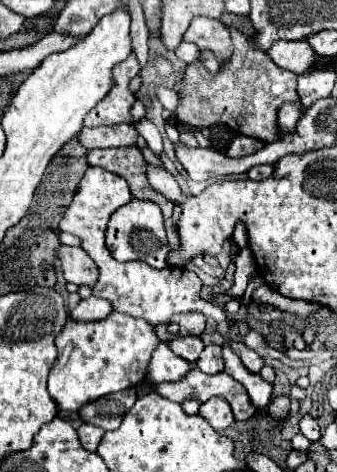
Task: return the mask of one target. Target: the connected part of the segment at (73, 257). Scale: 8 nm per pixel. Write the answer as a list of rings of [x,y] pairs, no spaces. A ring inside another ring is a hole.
[[[61,246],[57,252],[57,258],[63,266],[63,276],[67,282],[73,282],[77,286],[95,286],[95,280],[99,278],[99,268],[95,268],[95,262],[83,252],[81,246]]]

